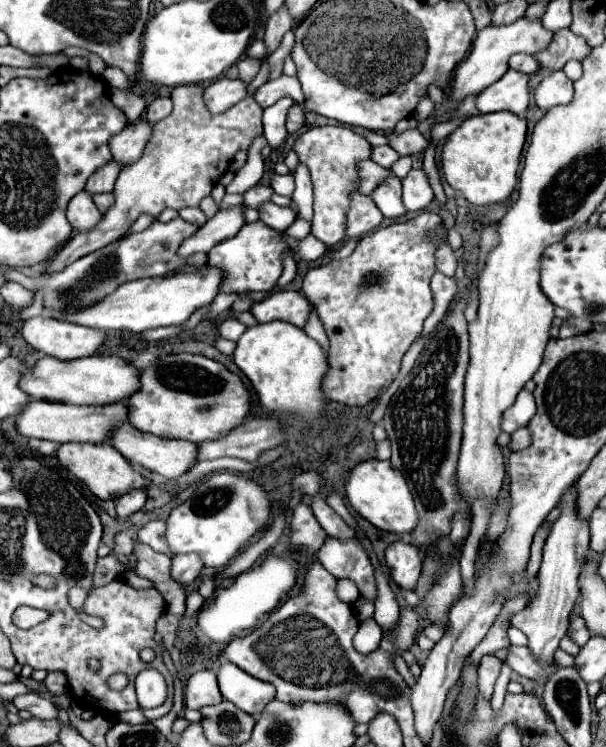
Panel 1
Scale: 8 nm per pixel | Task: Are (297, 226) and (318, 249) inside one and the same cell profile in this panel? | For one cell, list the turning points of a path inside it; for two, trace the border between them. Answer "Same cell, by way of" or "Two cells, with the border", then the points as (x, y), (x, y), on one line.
Two cells, with the border (285, 233), (294, 241), (300, 242), (303, 241), (311, 232)

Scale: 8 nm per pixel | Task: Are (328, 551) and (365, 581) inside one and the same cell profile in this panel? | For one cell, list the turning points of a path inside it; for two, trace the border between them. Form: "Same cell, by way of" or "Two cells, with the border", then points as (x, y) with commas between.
Same cell, by way of (363, 559), (361, 580)

